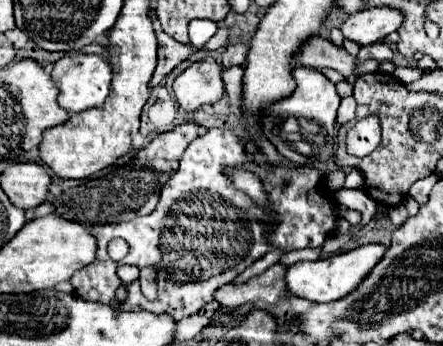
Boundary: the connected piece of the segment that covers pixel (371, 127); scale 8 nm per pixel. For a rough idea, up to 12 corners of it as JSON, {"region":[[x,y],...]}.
{"region":[[367,116],[347,132],[351,156],[363,158],[379,146],[377,116]]}

